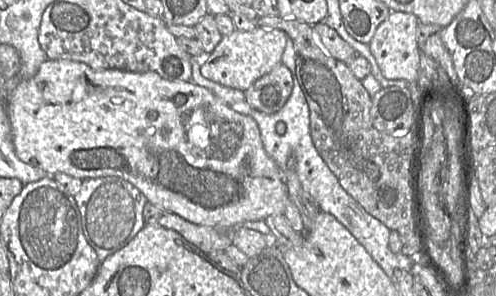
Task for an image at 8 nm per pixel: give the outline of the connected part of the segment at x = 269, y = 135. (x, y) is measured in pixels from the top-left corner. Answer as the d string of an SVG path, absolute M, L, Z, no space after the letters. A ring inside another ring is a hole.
M288 38L285 50L282 54L281 63L283 63L293 74L293 88L291 94L283 107L273 114L266 114L253 109L245 100L245 91L226 87L204 78L200 72L204 64L202 59L191 58L192 63L192 82L196 85L210 90L215 96L222 99L233 110L251 116L260 131L261 141L264 150L268 156L276 163L282 174L289 168L288 161L293 159L294 169L301 183L302 188L317 203L320 212L328 213L334 216L366 249L372 259L379 265L384 273L391 278L396 269L409 272L417 257L409 257L401 252L393 253L388 246L390 229L378 219L367 213L340 185L336 176L328 168L316 151L310 135L310 117L309 107L297 82L295 72L295 50L292 40ZM284 122L286 131L279 135L276 130L276 124Z

